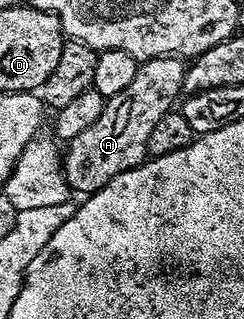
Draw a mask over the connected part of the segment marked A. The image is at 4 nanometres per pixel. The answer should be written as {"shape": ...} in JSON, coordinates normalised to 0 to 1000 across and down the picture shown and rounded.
{"shape":[[[713,172],[590,185],[574,197],[557,235],[545,238],[541,260],[508,285],[480,288],[480,298],[434,310],[406,364],[324,411],[279,458],[266,458],[254,486],[258,539],[270,571],[303,605],[332,602],[336,611],[369,614],[426,586],[463,552],[529,536],[598,505],[615,417],[627,414],[631,392],[660,376],[664,364],[705,348],[717,313],[725,320],[746,298],[758,219],[754,191]]]}

